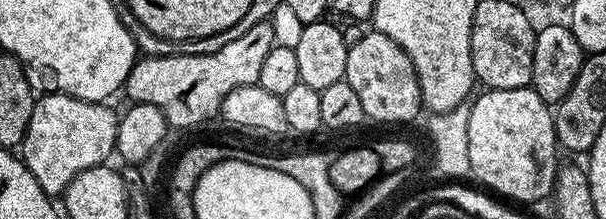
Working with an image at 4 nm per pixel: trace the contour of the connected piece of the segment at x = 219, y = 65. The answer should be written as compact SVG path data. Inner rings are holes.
M271 21L254 24L250 32L238 36L238 40L230 40L230 44L213 54L141 57L128 74L126 94L132 97L133 103L154 104L172 128L200 126L215 119L222 108L222 100L226 100L226 95L234 92L234 88L259 83L266 52L270 52L277 41L272 25Z

